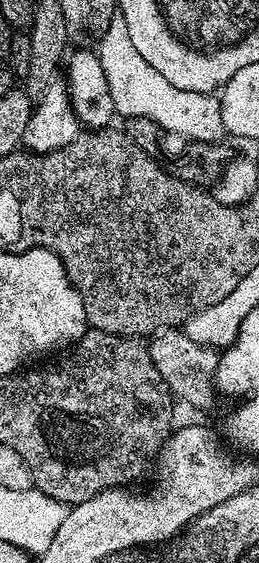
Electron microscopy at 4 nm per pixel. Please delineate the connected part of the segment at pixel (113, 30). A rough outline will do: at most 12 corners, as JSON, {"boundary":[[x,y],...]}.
{"boundary":[[110,19],[95,52],[113,108],[217,143],[220,100],[167,83]]}

